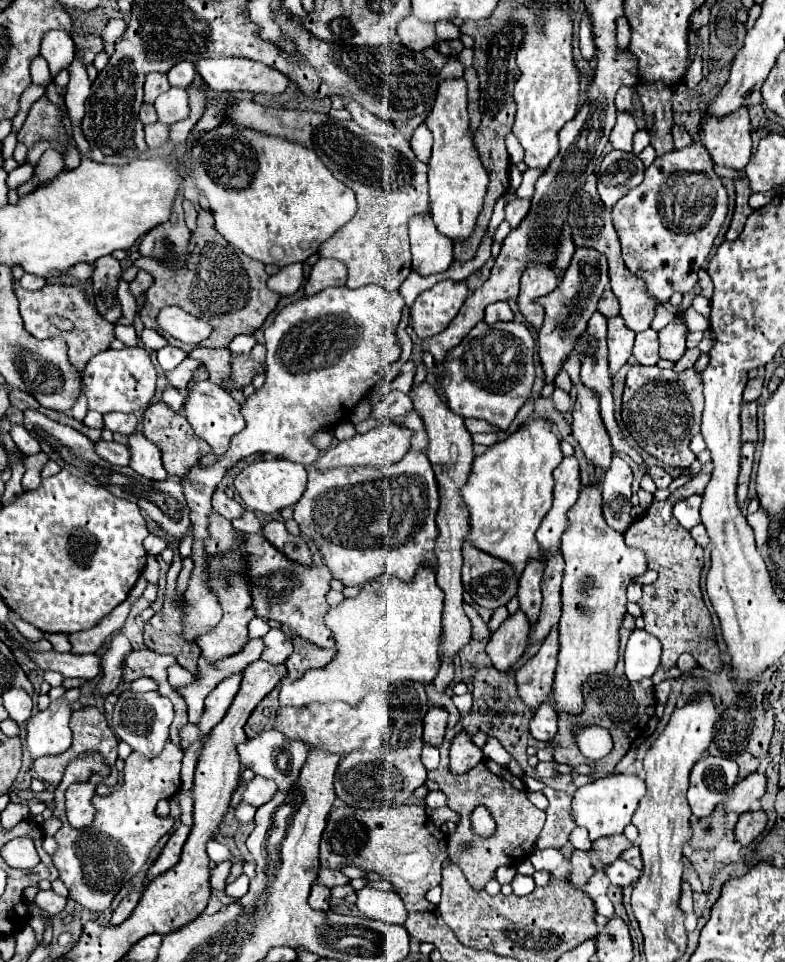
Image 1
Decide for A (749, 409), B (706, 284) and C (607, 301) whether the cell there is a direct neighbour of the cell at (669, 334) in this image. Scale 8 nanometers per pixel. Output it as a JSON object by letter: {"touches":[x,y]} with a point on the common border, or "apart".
{"A":"apart","B":"apart","C":"apart"}

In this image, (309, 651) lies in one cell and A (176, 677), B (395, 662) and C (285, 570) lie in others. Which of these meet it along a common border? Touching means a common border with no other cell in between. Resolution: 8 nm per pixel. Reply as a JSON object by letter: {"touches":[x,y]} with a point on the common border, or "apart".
{"A":"apart","B":{"touches":[314,668]},"C":{"touches":[313,642]}}

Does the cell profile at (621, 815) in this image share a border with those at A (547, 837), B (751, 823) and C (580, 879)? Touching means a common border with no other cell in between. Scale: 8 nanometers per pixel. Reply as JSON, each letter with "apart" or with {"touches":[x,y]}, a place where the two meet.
{"A":{"touches":[571,811]},"B":"apart","C":{"touches":[608,836]}}

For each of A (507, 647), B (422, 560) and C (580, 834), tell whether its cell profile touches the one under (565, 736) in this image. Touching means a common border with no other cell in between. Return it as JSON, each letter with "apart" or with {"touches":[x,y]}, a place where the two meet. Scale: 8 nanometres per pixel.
{"A":"apart","B":"apart","C":"apart"}

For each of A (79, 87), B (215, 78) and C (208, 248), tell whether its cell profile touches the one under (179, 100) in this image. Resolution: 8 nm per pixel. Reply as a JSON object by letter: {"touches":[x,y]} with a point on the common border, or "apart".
{"A":"apart","B":"apart","C":"apart"}

